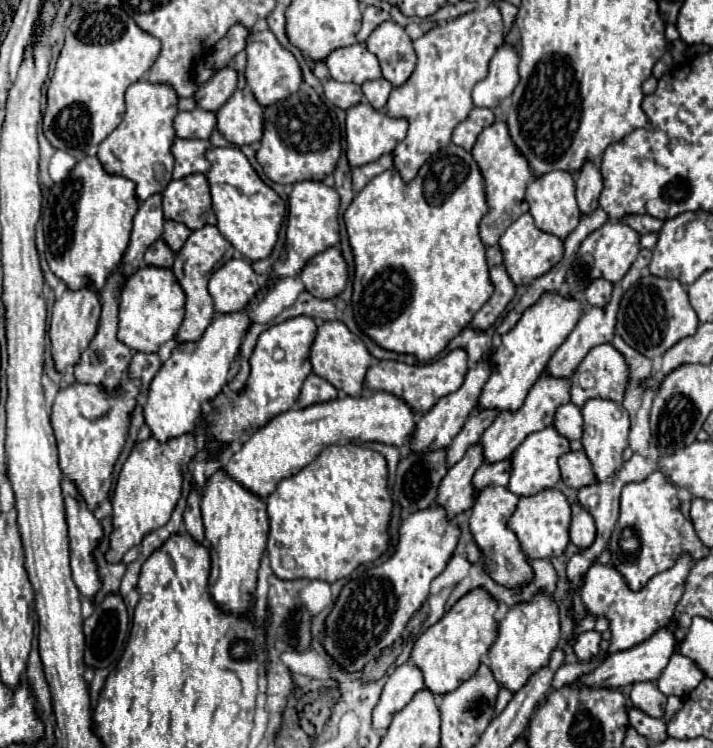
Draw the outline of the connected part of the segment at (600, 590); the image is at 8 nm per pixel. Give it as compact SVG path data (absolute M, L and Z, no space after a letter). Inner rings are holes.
M681 554L675 564L653 576L645 588L633 592L629 588L629 584L625 584L625 578L621 576L621 572L617 572L617 568L613 568L611 564L595 564L589 568L589 572L585 574L585 584L581 588L581 600L587 608L587 612L595 614L595 616L607 616L609 618L609 626L611 626L611 646L609 646L609 654L619 652L619 650L627 650L633 648L641 642L645 642L649 636L653 636L653 632L657 632L657 628L669 624L673 610L677 606L677 602L681 600L683 588L685 588L685 580L689 574L689 568L693 568L695 560L689 554Z

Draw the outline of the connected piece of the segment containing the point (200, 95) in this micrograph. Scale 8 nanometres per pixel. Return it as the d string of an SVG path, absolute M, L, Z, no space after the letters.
M223 68L219 70L211 80L207 80L203 84L201 90L197 90L197 106L217 112L225 100L229 100L229 96L235 92L237 88L237 72L233 68Z

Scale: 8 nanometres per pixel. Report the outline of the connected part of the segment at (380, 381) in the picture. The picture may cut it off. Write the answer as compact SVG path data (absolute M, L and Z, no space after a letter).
M463 348L451 350L439 360L425 364L405 364L397 360L379 360L375 362L365 376L365 388L369 390L385 390L399 398L403 398L415 412L427 412L441 396L455 392L465 378L467 372L467 352Z

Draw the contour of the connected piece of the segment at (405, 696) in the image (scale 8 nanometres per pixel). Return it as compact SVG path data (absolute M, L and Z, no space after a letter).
M405 662L395 668L395 672L387 678L383 694L373 710L373 726L377 730L385 730L389 720L409 704L413 694L425 686L421 670L413 662Z

